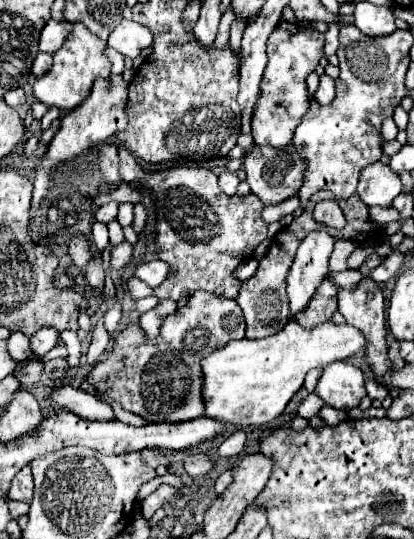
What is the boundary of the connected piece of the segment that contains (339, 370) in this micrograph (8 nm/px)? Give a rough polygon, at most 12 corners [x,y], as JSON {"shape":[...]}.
{"shape":[[331,362],[315,394],[331,408],[357,408],[365,396],[363,372]]}

